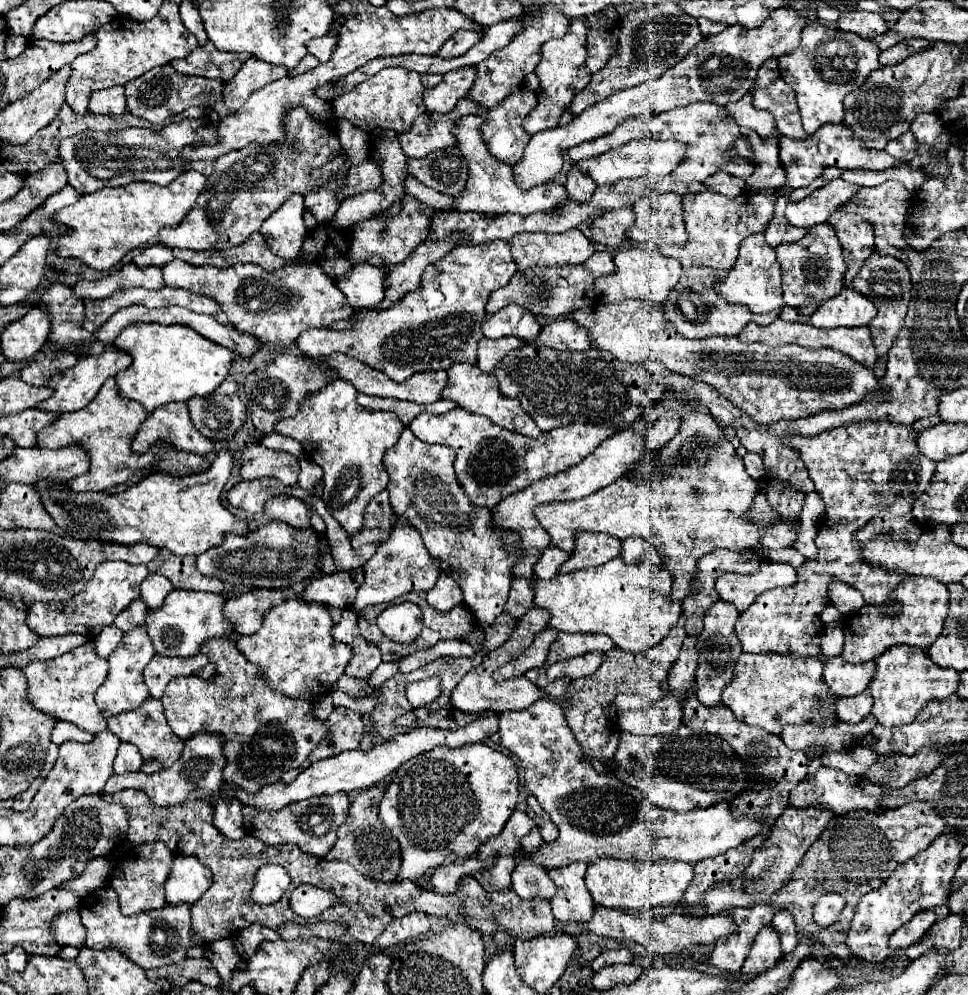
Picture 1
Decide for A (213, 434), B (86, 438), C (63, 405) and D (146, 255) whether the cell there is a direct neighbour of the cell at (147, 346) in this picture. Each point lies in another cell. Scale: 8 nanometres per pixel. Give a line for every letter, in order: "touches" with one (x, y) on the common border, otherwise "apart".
A: touches (210, 392)
B: touches (128, 398)
C: touches (129, 356)
D: apart

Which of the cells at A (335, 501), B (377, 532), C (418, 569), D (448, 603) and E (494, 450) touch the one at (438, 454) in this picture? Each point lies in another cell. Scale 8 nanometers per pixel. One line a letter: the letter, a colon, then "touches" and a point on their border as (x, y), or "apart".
A: touches (383, 457)
B: touches (389, 503)
C: touches (421, 540)
D: touches (456, 583)
E: touches (452, 465)

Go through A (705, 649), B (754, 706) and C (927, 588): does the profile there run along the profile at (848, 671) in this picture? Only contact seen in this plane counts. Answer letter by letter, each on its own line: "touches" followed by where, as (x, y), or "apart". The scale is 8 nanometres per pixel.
A: apart
B: touches (825, 683)
C: touches (855, 662)

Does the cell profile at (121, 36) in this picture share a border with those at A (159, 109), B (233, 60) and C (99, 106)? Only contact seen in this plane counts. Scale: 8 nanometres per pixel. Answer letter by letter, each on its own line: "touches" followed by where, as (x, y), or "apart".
A: touches (145, 72)
B: touches (184, 56)
C: touches (100, 90)

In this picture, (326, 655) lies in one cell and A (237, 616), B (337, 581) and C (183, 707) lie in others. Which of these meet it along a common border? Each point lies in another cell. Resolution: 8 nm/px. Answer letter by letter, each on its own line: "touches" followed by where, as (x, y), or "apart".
A: touches (263, 619)
B: touches (313, 601)
C: touches (265, 678)

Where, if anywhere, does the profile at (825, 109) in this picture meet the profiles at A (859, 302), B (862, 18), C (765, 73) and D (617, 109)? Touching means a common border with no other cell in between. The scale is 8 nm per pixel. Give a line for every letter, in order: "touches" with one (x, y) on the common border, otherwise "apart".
A: apart
B: touches (852, 32)
C: touches (779, 69)
D: touches (796, 46)

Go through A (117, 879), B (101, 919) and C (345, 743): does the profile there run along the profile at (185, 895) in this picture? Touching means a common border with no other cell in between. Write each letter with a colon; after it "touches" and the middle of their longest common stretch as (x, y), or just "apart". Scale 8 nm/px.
A: touches (166, 880)
B: touches (179, 903)
C: apart

